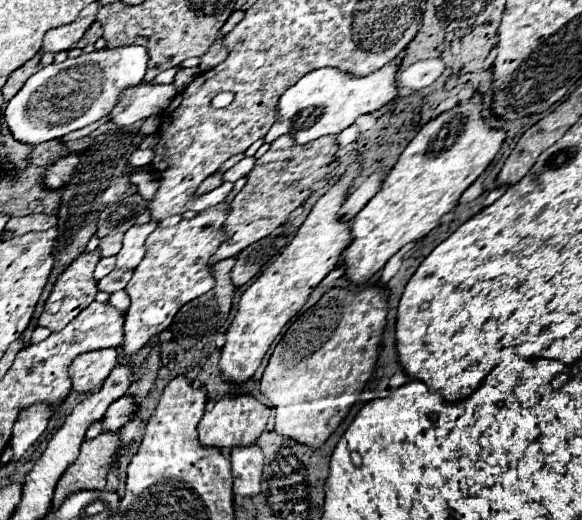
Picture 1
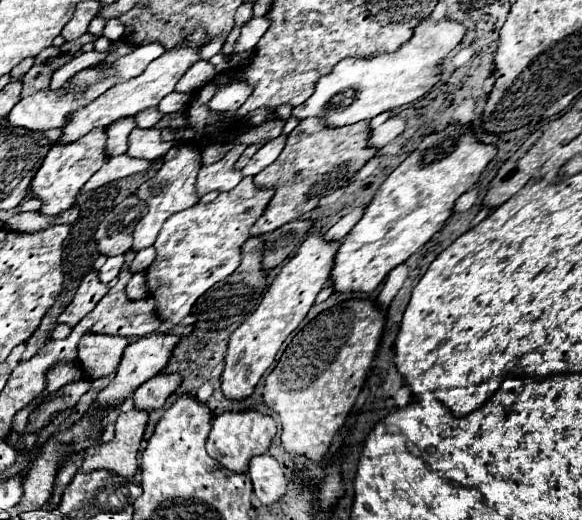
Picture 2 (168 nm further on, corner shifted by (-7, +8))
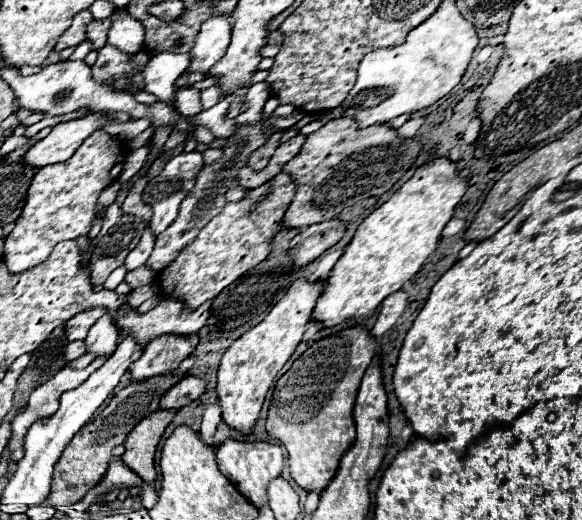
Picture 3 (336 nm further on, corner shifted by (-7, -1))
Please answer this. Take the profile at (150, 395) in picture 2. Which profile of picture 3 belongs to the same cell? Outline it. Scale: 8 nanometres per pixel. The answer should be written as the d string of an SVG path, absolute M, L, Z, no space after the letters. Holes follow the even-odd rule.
M186 375L178 385L174 385L160 401L160 407L162 409L180 409L192 401L196 401L200 395L206 393L206 381L200 379L200 377L192 377L192 375Z

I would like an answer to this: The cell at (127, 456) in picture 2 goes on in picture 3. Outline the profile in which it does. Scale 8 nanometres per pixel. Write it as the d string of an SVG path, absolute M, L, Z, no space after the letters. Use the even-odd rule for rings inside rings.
M158 409L150 417L142 419L126 437L126 443L124 443L126 453L122 461L134 473L138 473L146 483L154 483L156 479L156 463L154 463L156 447L160 443L162 433L172 423L174 415L176 415L174 411Z

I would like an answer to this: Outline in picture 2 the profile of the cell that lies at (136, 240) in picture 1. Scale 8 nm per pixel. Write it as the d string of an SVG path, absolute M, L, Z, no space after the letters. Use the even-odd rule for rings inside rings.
M180 144L180 146L172 146L168 150L168 154L164 156L164 164L162 168L148 178L140 188L138 188L138 196L142 196L148 204L148 214L144 218L138 220L136 230L134 230L134 242L132 242L132 250L142 250L154 244L160 226L164 224L164 220L168 216L172 216L174 212L186 210L190 206L194 206L198 202L196 196L196 188L194 188L194 180L200 168L200 152L192 146L192 144Z

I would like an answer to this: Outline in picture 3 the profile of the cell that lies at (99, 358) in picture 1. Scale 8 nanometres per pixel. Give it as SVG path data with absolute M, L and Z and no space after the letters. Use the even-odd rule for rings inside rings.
M106 313L88 331L88 337L84 343L88 347L88 353L110 355L116 351L116 341L118 341L118 327L112 323L112 315Z

